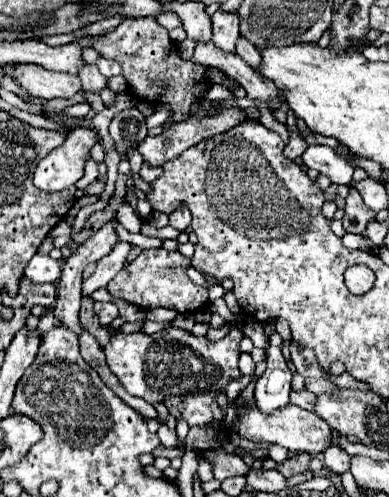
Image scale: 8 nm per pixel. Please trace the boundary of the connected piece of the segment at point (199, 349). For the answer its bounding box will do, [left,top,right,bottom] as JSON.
[104,324,242,426]

